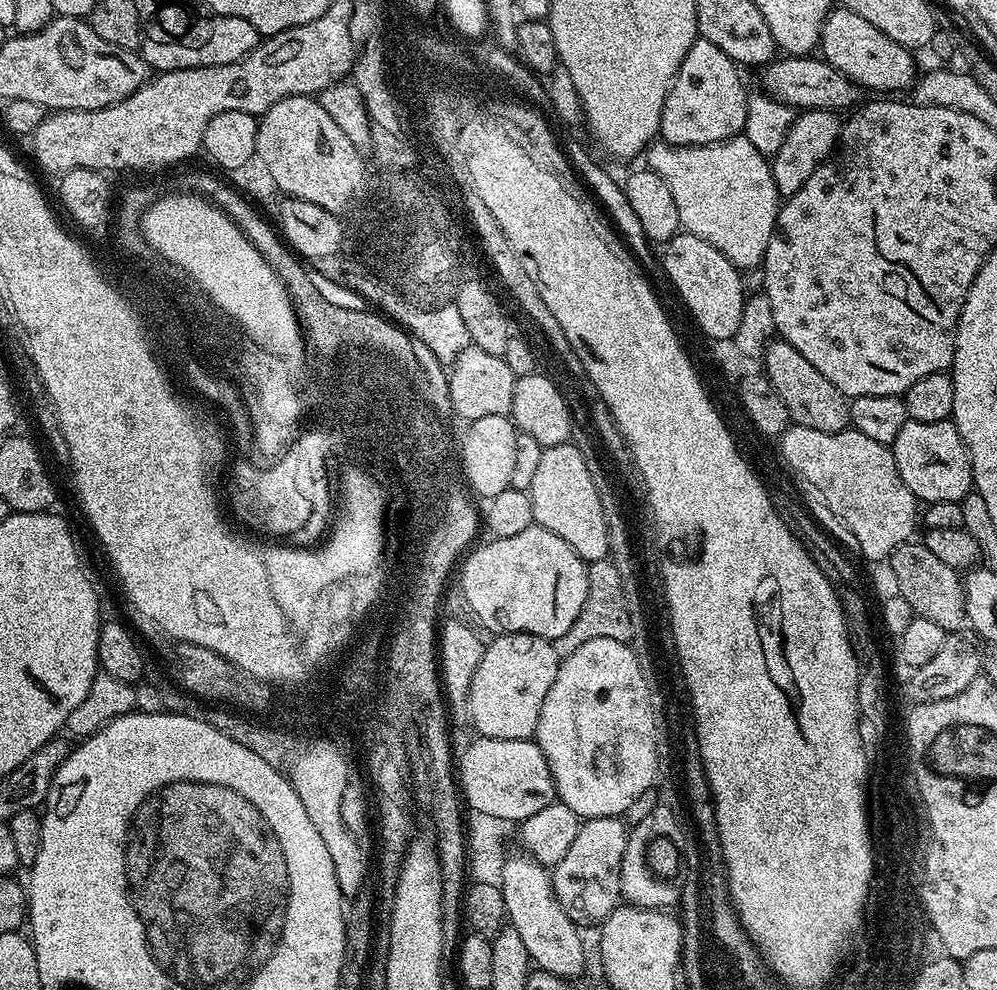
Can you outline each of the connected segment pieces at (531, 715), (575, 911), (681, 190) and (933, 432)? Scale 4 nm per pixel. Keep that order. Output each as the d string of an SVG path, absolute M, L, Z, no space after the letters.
M506 632L487 641L482 662L478 662L478 670L474 670L474 678L470 682L466 716L472 719L483 738L506 738L507 740L531 740L535 737L538 718L542 710L542 702L546 702L546 694L550 694L550 686L554 686L554 678L558 678L561 657L554 654L551 640L526 634L525 632Z
M618 816L584 820L570 850L551 869L552 889L556 900L578 926L599 925L621 903L620 871L628 842L625 821Z
M744 134L720 140L717 144L691 144L677 148L674 144L656 142L647 149L647 167L664 178L674 194L674 206L678 206L678 218L683 231L710 242L735 268L749 270L764 263L766 246L776 230L782 197L774 186L772 166L767 155L759 152Z
M909 419L902 426L902 430L898 430L898 438L894 438L890 447L894 454L894 462L898 466L898 474L902 474L902 482L906 482L906 486L915 494L917 501L925 505L959 502L967 492L973 491L972 463L956 425L951 419L942 422L918 422Z

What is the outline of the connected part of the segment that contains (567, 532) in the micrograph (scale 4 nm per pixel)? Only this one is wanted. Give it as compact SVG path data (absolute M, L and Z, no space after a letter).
M576 443L545 448L527 493L534 506L534 521L539 527L558 534L558 538L569 544L585 562L609 559L607 518L599 501L599 492Z

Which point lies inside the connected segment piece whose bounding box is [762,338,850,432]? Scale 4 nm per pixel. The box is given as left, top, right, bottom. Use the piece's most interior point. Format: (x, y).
(811, 400)

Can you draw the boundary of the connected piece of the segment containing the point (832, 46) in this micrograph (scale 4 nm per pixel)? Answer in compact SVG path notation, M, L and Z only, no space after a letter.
M836 6L829 12L818 48L830 66L846 74L861 89L873 88L876 94L900 94L903 88L911 89L918 79L916 60L912 57L915 55L898 42L886 38L882 30L874 30L866 18L854 14L849 8Z

